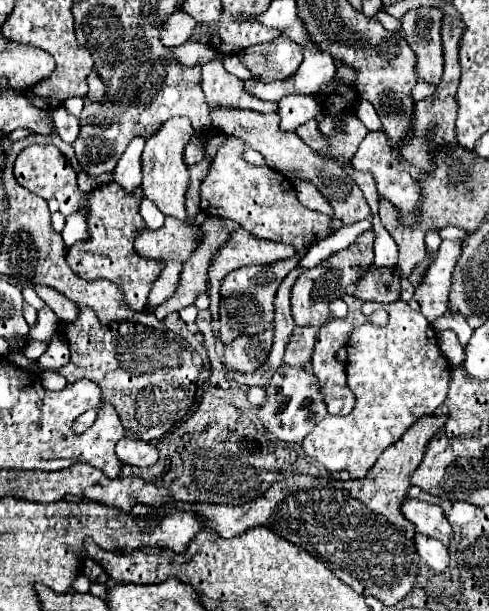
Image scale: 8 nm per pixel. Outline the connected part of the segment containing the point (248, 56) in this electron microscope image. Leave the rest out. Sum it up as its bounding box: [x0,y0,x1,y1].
[237,36,303,82]

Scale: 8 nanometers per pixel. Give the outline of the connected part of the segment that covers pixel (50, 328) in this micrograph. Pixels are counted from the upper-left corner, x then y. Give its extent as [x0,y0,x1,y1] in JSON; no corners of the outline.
[29,306,59,342]

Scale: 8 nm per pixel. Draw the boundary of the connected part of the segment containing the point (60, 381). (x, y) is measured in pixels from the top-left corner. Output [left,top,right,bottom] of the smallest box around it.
[41,372,67,390]

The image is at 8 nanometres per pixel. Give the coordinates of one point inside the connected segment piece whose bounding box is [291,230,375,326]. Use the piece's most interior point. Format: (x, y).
(314, 288)

